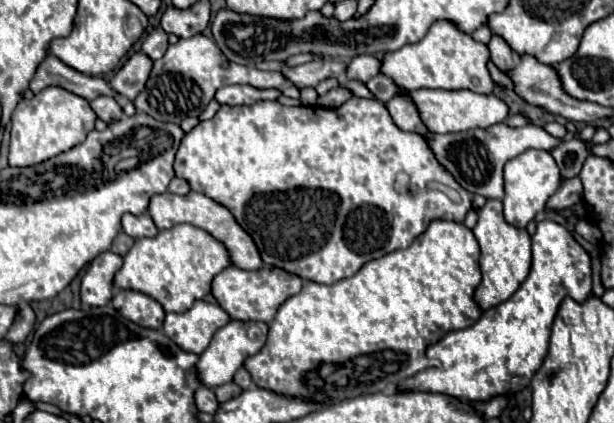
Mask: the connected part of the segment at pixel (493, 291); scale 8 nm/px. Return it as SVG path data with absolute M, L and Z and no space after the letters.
M487 200L487 204L479 210L479 220L473 228L473 234L481 246L479 264L481 264L481 274L483 274L483 280L479 288L475 290L475 300L483 310L489 310L505 302L527 278L532 261L531 236L527 234L527 230L507 224L503 216L501 200Z

